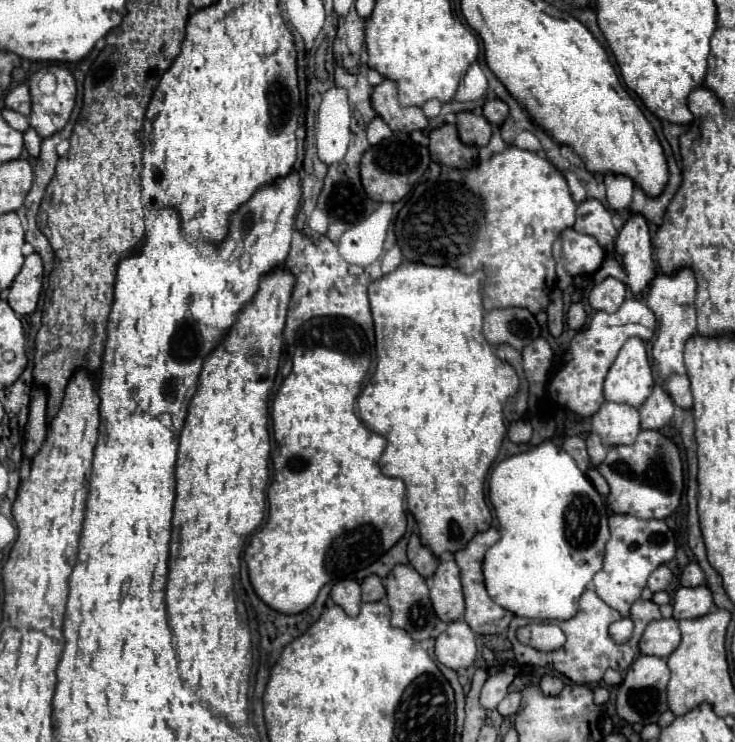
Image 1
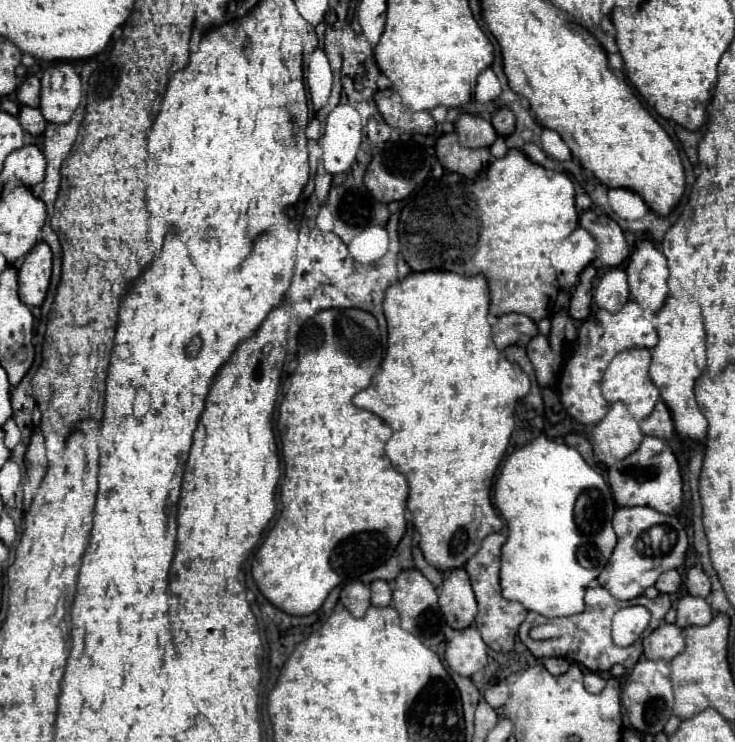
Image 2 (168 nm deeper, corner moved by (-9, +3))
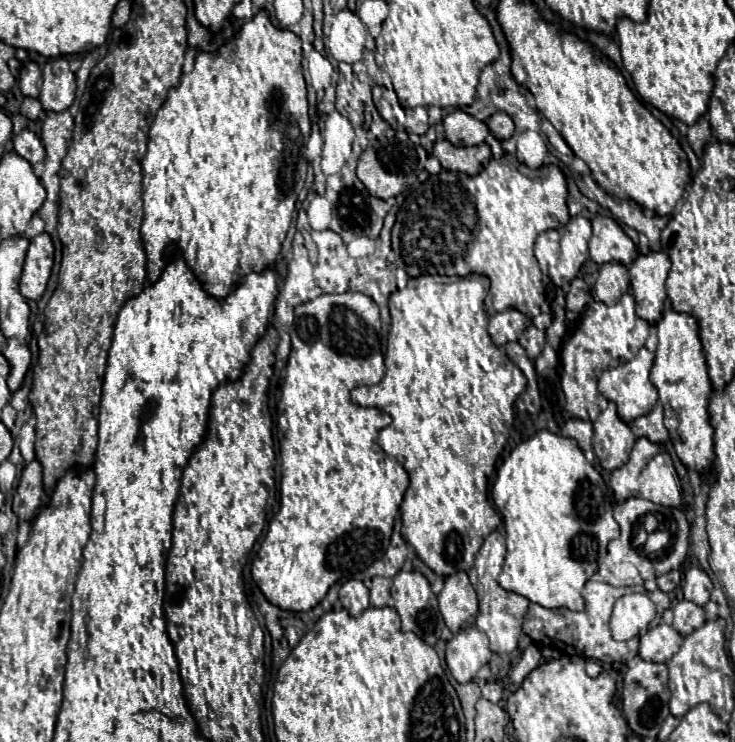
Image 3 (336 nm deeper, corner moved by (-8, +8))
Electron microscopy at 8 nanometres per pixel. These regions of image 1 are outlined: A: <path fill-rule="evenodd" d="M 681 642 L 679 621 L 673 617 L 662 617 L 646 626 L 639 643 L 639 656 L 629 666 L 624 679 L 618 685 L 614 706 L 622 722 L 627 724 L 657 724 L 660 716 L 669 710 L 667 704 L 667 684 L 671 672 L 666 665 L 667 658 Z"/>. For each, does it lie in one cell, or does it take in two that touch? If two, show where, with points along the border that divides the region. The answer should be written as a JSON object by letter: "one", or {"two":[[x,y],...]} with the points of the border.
{"A":{"two":[[639,655],[657,655],[666,659]]}}

